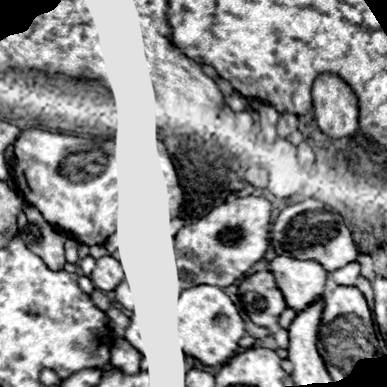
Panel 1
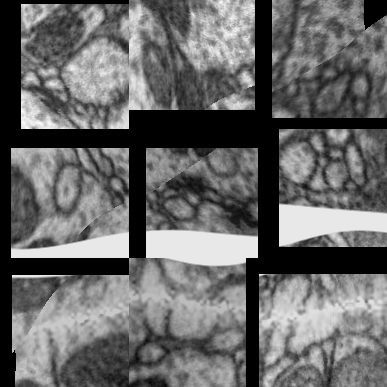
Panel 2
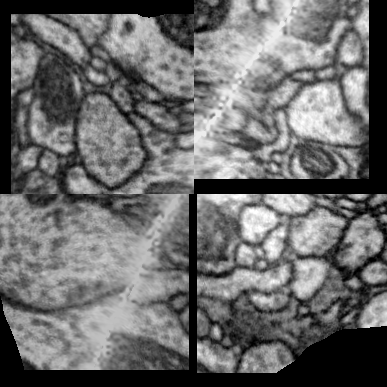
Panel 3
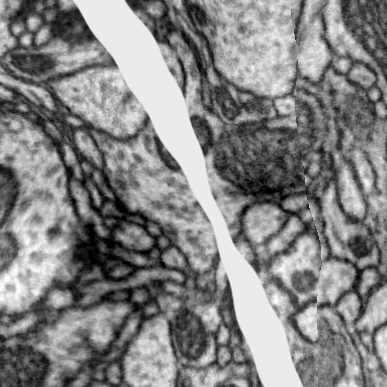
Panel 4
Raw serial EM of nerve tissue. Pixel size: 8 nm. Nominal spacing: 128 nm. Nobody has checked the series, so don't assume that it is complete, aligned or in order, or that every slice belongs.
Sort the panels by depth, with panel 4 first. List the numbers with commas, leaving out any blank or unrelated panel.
4, 3, 2, 1

